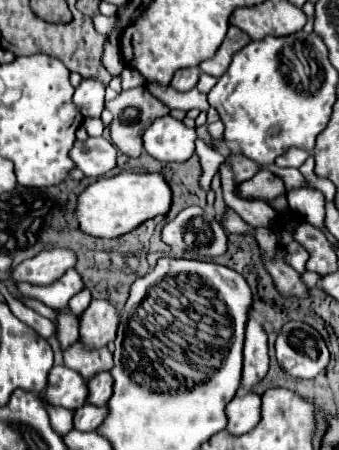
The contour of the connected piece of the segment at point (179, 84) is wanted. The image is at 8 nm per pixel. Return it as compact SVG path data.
M184 68L184 70L178 70L172 78L172 88L180 90L180 92L186 92L186 90L192 90L198 82L198 76L200 76L200 70L198 68Z

